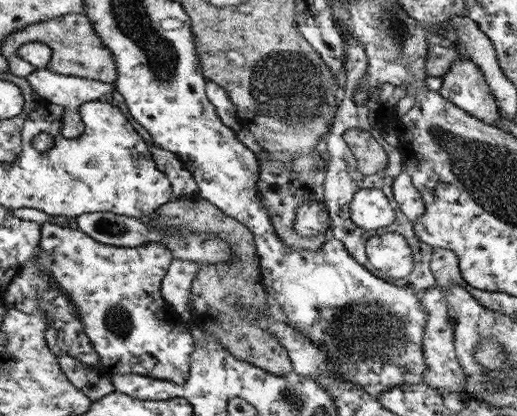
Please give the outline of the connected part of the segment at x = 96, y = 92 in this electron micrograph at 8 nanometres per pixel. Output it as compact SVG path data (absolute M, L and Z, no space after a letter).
M45 67L34 68L32 73L26 77L27 82L32 89L46 99L47 104L55 103L65 110L64 125L62 126L62 135L66 138L78 137L85 128L85 122L82 120L82 105L89 101L98 100L102 95L108 95L112 91L117 90L116 84L112 86L110 83L96 81L94 79L86 79L69 75L60 75L46 69Z

